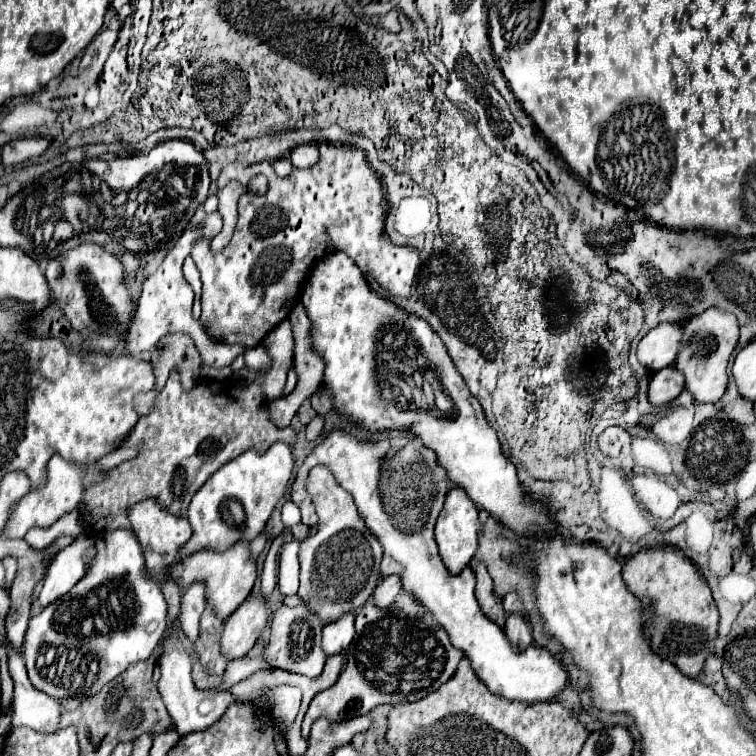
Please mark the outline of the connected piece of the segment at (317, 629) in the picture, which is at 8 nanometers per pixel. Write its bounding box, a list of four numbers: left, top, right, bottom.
[261,603,327,677]

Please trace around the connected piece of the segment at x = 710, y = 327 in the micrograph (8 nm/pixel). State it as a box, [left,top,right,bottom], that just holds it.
[675,307,739,403]

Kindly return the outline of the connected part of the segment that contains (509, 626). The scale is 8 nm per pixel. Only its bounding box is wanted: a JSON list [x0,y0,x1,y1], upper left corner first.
[505,615,533,649]

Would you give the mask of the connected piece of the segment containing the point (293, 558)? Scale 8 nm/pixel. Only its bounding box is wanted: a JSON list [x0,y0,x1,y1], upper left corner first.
[279,541,299,595]

